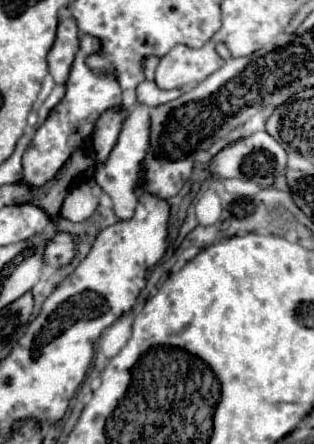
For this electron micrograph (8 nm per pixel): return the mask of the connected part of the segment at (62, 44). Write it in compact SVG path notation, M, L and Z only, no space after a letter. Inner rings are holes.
M70 16L60 20L54 46L48 52L48 72L52 74L56 84L64 84L68 80L68 72L74 62L76 50L78 50L78 28L74 18Z

